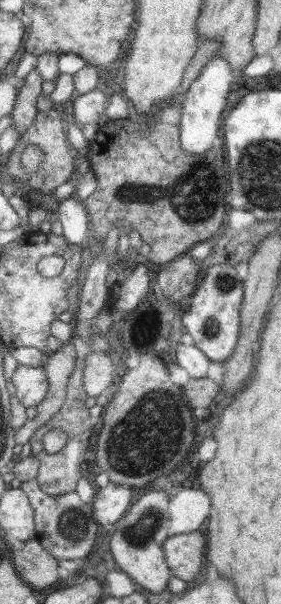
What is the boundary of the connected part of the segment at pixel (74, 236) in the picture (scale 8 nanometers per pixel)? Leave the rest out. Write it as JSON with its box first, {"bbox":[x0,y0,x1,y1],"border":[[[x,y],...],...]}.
{"bbox":[52,199,91,246],"border":[[[65,199],[54,205],[52,218],[61,223],[62,236],[78,246],[90,244],[91,224],[83,202],[75,199]]]}

